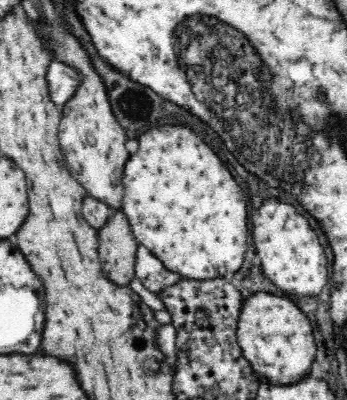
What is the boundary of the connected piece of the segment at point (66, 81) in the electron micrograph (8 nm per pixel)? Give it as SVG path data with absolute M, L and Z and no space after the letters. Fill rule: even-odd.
M56 59L50 63L46 78L48 78L50 98L60 108L74 97L80 85L84 83L84 74L80 68Z

